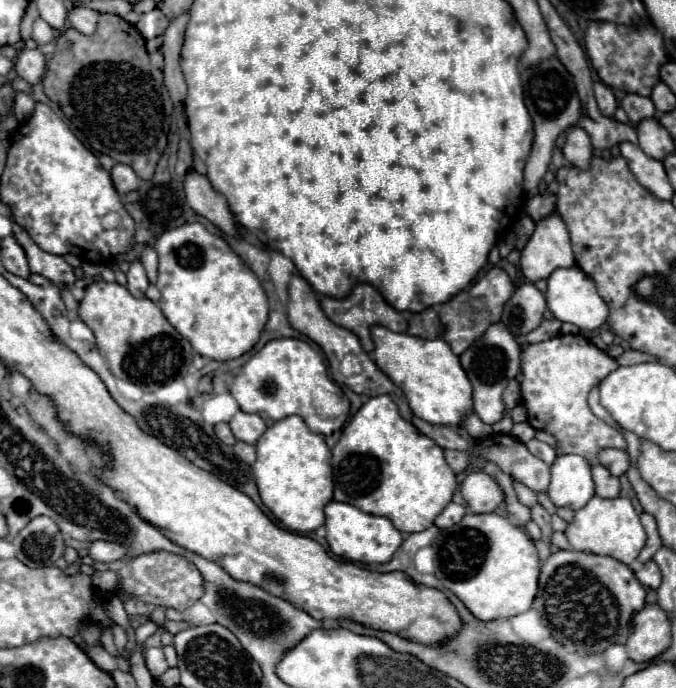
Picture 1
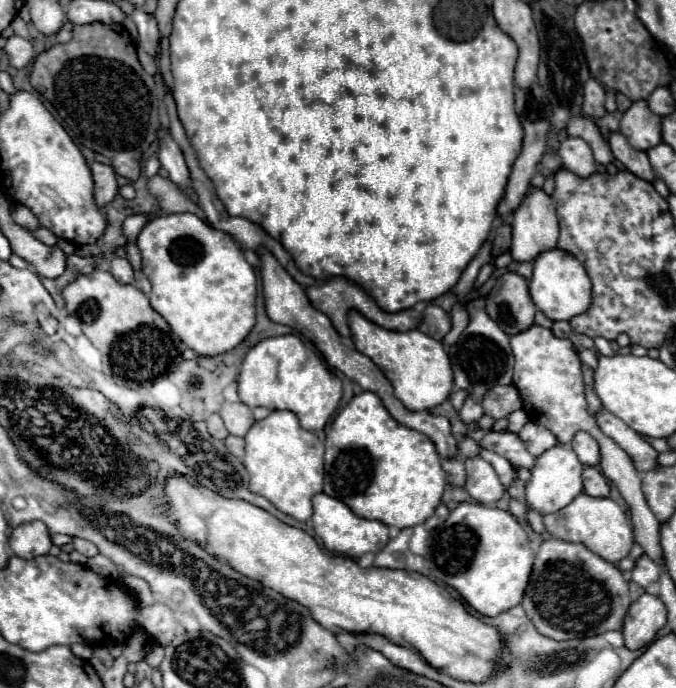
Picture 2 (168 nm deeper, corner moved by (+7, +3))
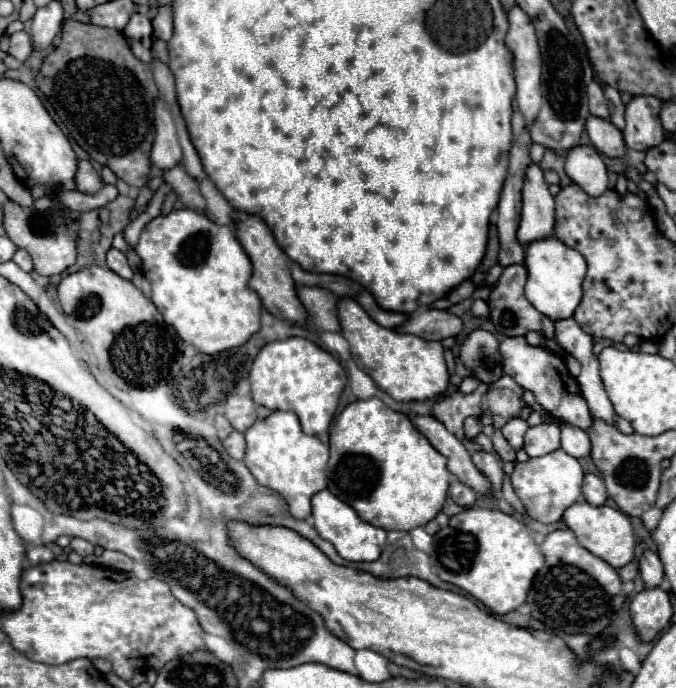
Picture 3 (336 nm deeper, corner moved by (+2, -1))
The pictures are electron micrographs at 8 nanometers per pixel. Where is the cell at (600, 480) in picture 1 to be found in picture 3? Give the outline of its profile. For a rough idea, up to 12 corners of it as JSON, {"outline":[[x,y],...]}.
{"outline":[[584,477],[582,493],[590,505],[604,505],[608,491],[602,477]]}

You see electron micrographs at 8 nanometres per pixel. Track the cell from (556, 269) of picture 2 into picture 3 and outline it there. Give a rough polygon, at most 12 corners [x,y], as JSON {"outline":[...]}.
{"outline":[[556,237],[526,247],[528,301],[550,321],[582,301],[584,257]]}

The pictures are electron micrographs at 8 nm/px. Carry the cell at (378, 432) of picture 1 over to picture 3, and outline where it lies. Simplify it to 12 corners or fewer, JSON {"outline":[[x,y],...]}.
{"outline":[[378,397],[332,423],[328,489],[412,531],[444,507],[446,457]]}

